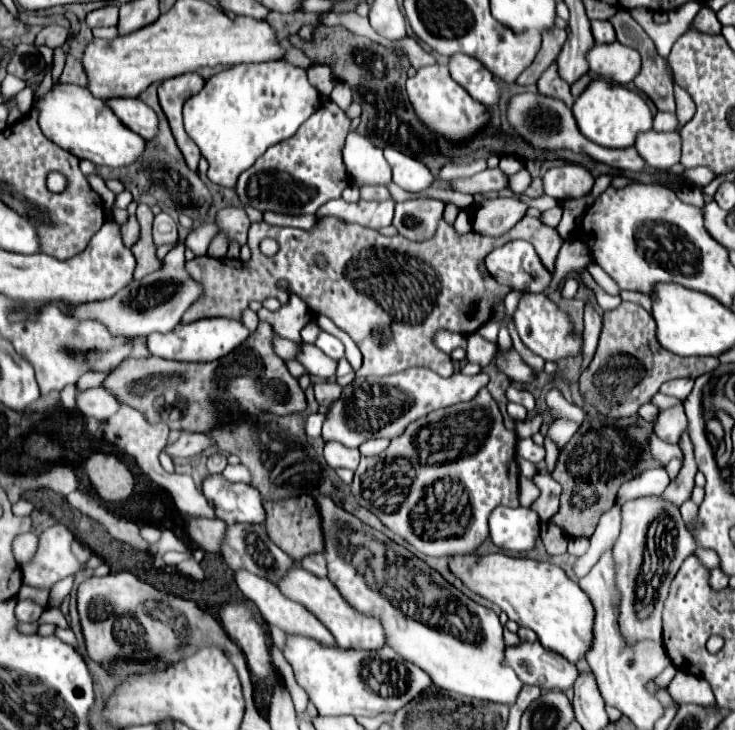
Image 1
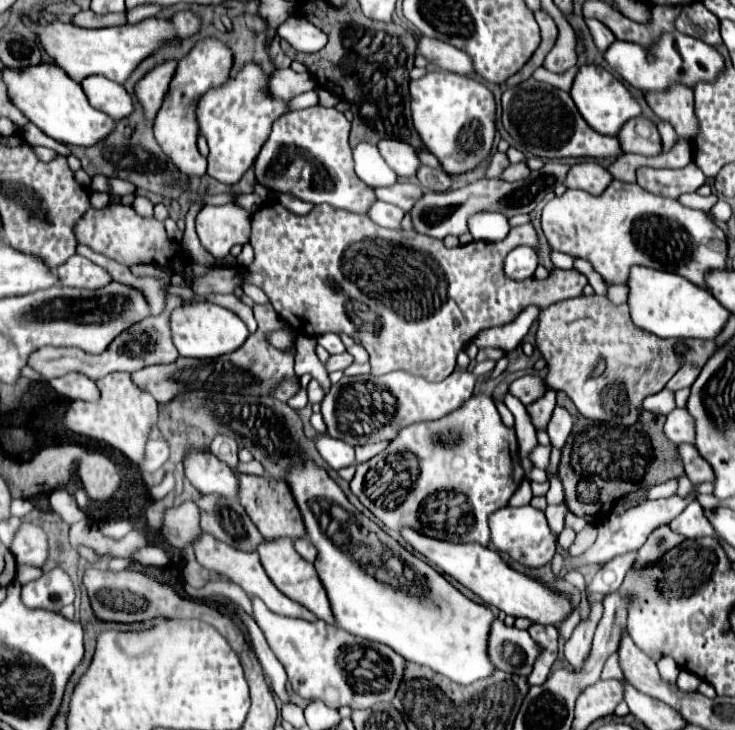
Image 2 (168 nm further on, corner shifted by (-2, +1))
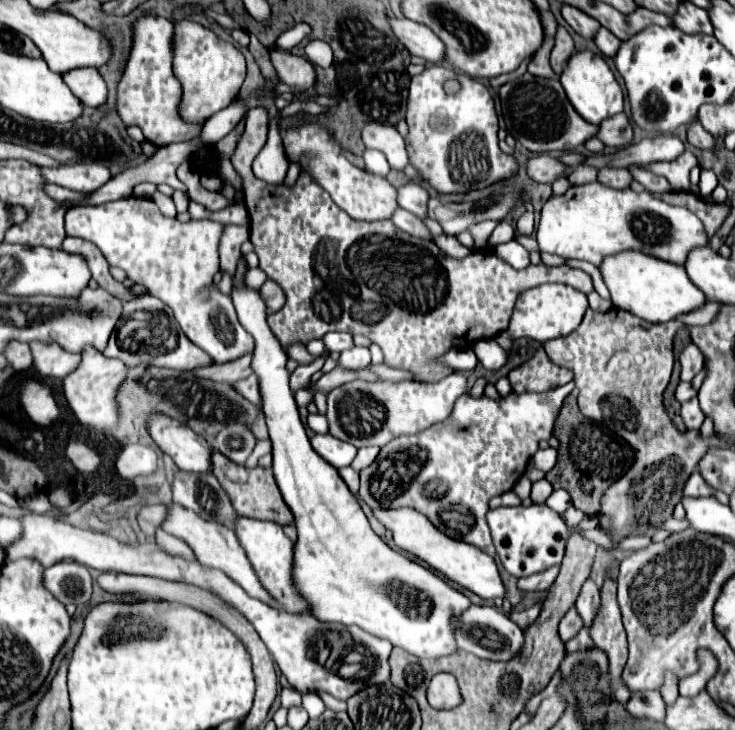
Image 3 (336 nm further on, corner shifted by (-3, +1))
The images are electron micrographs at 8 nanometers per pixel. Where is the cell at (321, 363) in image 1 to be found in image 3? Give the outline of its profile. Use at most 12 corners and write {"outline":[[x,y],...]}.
{"outline":[[352,347],[340,355],[344,369],[364,369],[370,365],[366,347]]}

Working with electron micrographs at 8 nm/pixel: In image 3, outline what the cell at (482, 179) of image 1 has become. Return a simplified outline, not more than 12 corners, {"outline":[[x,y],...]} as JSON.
{"outline":[[548,155],[526,161],[526,173],[536,183],[552,181],[564,165]]}

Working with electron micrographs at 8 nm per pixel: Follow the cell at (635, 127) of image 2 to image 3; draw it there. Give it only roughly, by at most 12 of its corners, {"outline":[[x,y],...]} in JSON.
{"outline":[[624,113],[600,125],[598,139],[608,147],[626,147],[634,129]]}

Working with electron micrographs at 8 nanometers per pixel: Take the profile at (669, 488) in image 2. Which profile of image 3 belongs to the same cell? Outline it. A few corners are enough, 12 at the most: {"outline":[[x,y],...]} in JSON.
{"outline":[[696,471],[688,477],[684,493],[690,497],[712,495],[712,487]]}

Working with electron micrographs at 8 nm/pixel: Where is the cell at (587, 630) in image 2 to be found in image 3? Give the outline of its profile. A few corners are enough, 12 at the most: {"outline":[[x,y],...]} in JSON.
{"outline":[[586,579],[576,611],[590,629],[600,611],[600,591]]}

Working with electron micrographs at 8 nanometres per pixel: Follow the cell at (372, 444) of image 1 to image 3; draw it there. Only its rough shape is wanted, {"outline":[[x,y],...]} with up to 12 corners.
{"outline":[[378,447],[358,449],[352,467],[356,471],[368,467],[376,459]]}

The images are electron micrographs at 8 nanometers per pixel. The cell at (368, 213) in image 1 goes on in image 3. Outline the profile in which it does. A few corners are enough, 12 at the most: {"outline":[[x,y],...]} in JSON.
{"outline":[[400,209],[390,217],[398,229],[432,239],[422,219]]}

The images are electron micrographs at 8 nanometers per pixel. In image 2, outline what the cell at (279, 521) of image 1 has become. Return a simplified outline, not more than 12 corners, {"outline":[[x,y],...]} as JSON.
{"outline":[[245,473],[239,503],[265,539],[305,535],[285,481]]}

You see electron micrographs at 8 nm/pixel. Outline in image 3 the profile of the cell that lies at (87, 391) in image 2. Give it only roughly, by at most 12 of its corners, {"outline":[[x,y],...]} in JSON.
{"outline":[[30,345],[42,377],[64,379],[80,355],[58,345]]}

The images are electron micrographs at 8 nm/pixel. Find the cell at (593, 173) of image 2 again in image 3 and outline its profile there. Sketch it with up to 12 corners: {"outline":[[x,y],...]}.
{"outline":[[604,167],[598,183],[626,189],[632,181],[628,169]]}

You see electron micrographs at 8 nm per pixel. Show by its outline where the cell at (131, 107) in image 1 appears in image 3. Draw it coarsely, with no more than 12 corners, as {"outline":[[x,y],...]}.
{"outline":[[74,69],[62,77],[84,105],[106,103],[98,69]]}

